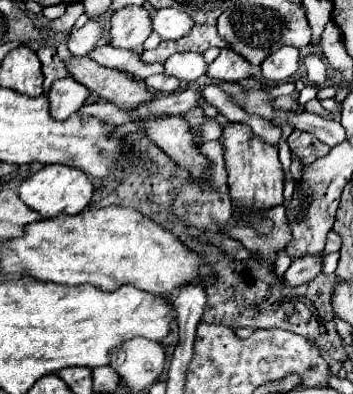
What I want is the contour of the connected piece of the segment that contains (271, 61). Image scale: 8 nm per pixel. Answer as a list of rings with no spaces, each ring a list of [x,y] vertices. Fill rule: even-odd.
[[[283,45],[281,49],[271,53],[261,63],[261,71],[263,71],[265,79],[285,81],[287,77],[291,77],[297,71],[297,63],[299,63],[299,51],[291,45]]]

